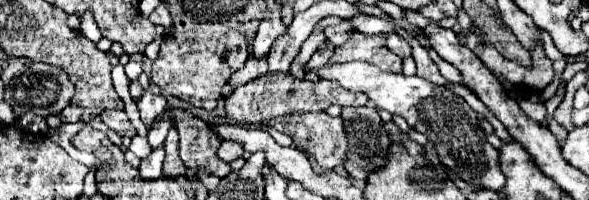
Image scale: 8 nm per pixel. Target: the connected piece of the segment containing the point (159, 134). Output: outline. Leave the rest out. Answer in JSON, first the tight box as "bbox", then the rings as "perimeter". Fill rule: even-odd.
{"bbox":[147,115,171,149],"perimeter":[[[167,115],[163,117],[163,121],[157,125],[157,127],[153,127],[151,131],[149,131],[149,135],[147,135],[147,139],[149,139],[149,145],[153,147],[153,149],[157,149],[157,147],[161,147],[163,145],[163,141],[165,141],[165,137],[167,137],[167,129],[171,127],[171,123],[169,123],[169,119],[167,119]]]}

